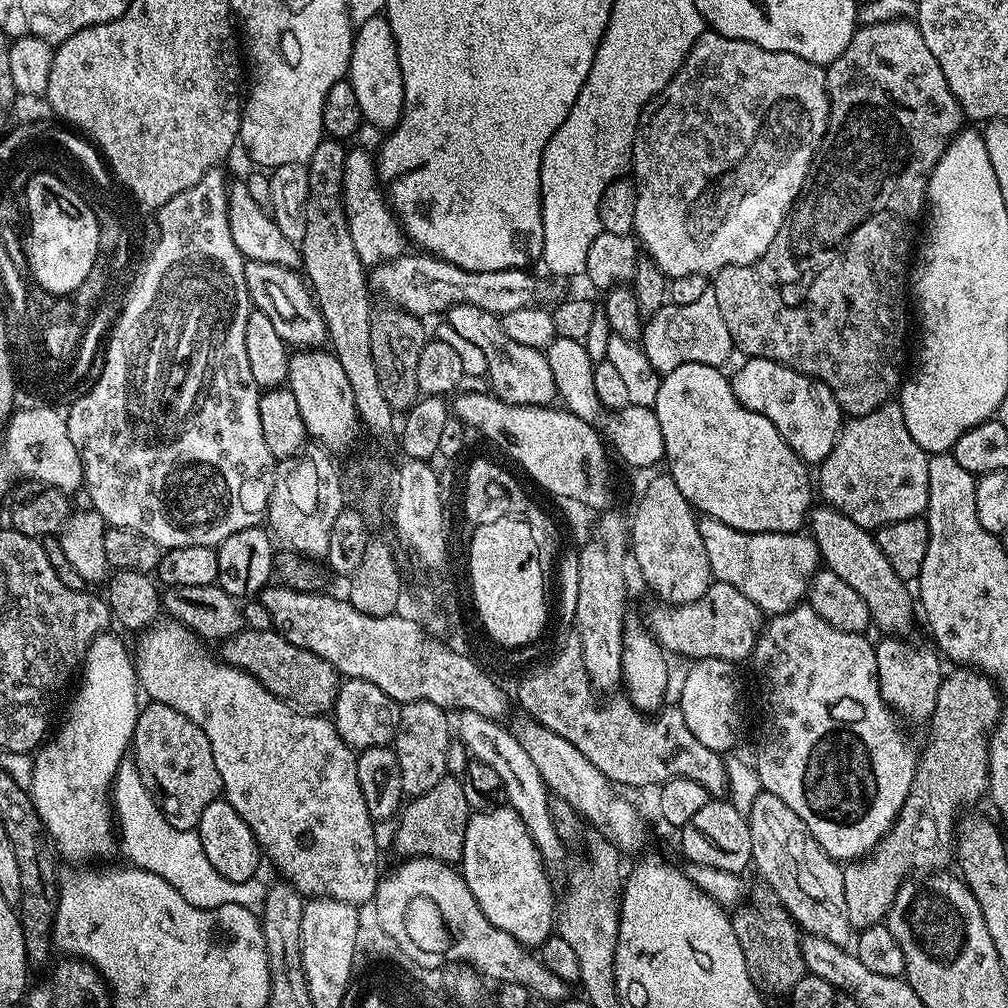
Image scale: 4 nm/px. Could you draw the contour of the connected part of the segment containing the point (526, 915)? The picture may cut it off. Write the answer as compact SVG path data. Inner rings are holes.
M493 806L486 812L473 811L469 815L463 864L462 875L466 886L470 886L470 894L474 894L482 914L486 914L486 918L498 926L498 930L506 930L510 938L525 946L539 946L553 935L558 920L558 900L552 897L552 884L548 881L549 869L540 856L538 846L534 846L534 838L530 838L530 830L526 830L522 818L513 808Z

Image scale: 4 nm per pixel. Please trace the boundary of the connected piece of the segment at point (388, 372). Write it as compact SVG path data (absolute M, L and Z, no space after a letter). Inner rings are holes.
M384 306L386 308L373 311L370 322L370 354L374 354L374 371L378 374L378 382L382 385L382 394L386 402L390 402L393 413L403 414L416 403L421 395L418 386L418 354L422 354L426 343L422 320L411 313L405 312L403 308L395 306Z

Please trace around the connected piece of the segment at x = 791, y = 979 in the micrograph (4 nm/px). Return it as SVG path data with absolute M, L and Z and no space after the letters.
M762 888L758 896L758 908L735 911L732 925L745 955L748 973L757 988L768 998L785 997L808 972L801 954L802 936L796 922L774 894Z

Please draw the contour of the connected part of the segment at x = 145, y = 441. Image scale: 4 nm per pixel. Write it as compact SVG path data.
M219 167L211 168L209 172L202 177L194 186L190 186L190 190L182 190L182 194L178 194L174 198L170 198L170 202L166 202L155 213L156 222L159 225L159 230L165 233L165 240L162 241L163 248L161 252L155 253L151 263L140 276L140 284L136 284L136 292L132 292L132 300L128 300L128 312L122 308L119 309L119 315L114 321L113 334L110 338L113 341L113 349L109 353L108 359L108 380L102 380L98 375L91 381L92 389L89 392L84 392L66 411L66 419L68 422L68 433L70 434L70 442L74 442L74 446L80 451L80 460L84 464L84 483L83 487L88 488L88 496L92 499L91 507L98 515L103 518L105 525L114 528L127 528L130 531L137 532L140 535L145 535L152 543L156 543L162 550L169 548L177 548L178 546L218 546L226 538L230 538L230 534L238 534L238 530L246 530L247 528L255 528L261 523L262 517L268 511L268 503L270 502L270 494L274 490L274 482L276 481L276 466L277 461L270 454L270 450L266 446L266 438L262 438L262 422L258 419L258 402L262 395L262 389L254 382L254 374L250 374L250 362L246 359L246 318L250 311L250 301L247 288L246 278L244 277L245 259L244 255L238 250L238 246L234 246L234 238L230 234L230 222L228 221L228 186L229 181L224 180L224 176L220 173Z

